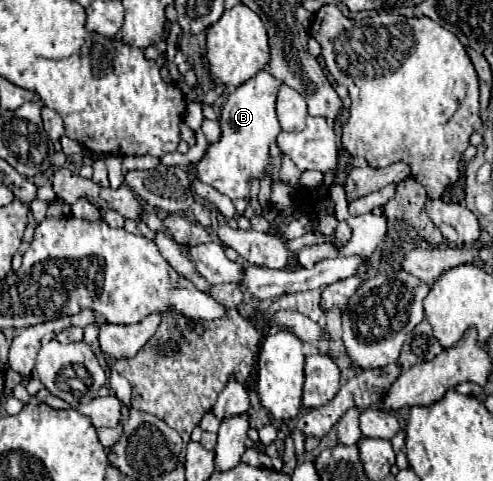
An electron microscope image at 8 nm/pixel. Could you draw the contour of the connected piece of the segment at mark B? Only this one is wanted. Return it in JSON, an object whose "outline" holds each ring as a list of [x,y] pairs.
{"outline":[[[261,70],[229,94],[219,116],[221,138],[213,146],[207,146],[203,158],[195,164],[197,180],[209,184],[231,200],[249,198],[251,180],[265,174],[265,166],[269,162],[269,146],[277,140],[281,132],[275,114],[275,98],[279,86],[281,82],[275,80],[269,70]]]}

